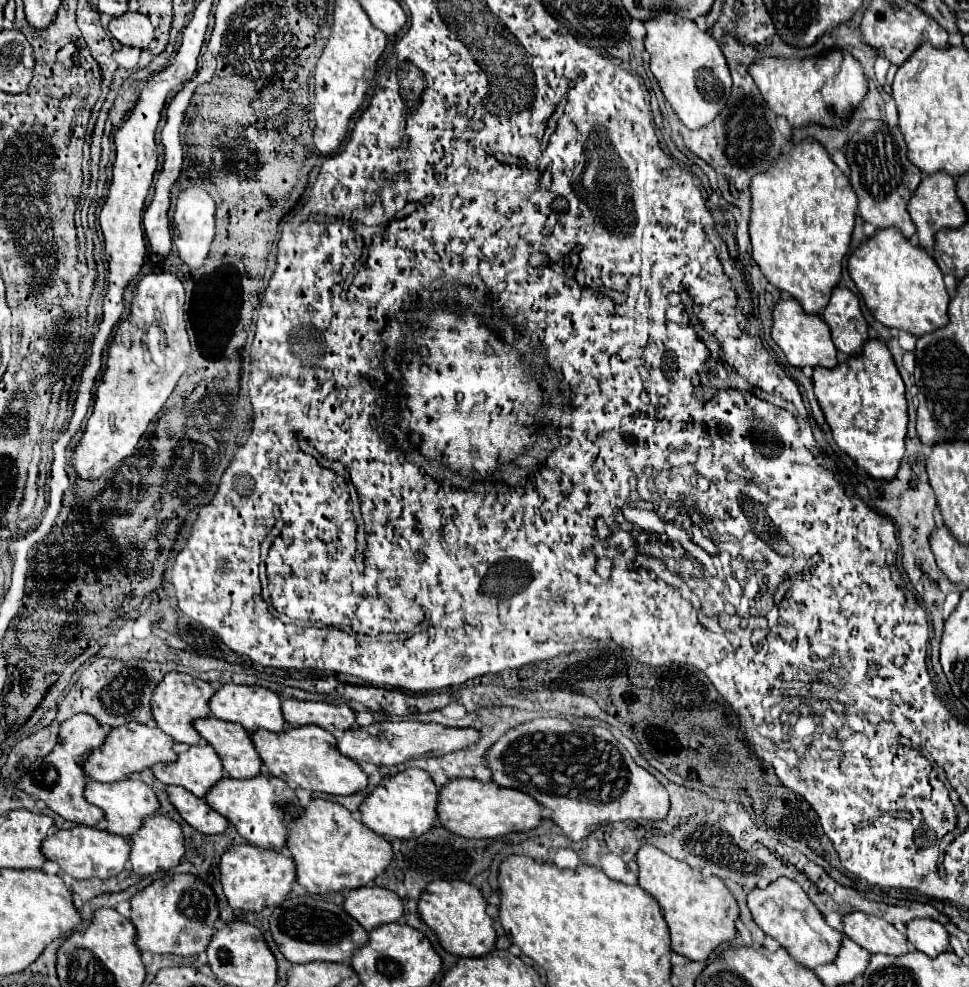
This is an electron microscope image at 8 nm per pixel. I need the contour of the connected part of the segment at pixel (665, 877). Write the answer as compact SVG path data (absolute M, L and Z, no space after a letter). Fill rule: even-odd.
M651 844L639 848L637 864L639 886L647 890L663 908L667 926L671 930L673 952L689 960L705 962L713 950L737 938L735 922L739 918L739 906L725 882L721 882L721 878L703 876L687 862L675 860Z

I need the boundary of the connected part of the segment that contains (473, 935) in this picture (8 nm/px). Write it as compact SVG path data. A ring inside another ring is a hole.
M435 880L419 898L421 918L437 932L441 946L455 956L485 956L495 950L497 934L493 920L487 914L487 900L483 892L463 880Z

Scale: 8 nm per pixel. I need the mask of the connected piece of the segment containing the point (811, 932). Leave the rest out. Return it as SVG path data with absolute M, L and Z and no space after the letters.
M779 878L767 888L755 888L747 896L747 906L757 922L757 926L771 938L775 938L801 966L815 970L815 966L829 964L837 958L843 934L825 924L825 918L801 886L789 878Z

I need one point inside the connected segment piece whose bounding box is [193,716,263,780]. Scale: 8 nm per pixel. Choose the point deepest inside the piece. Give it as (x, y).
(233, 743)

